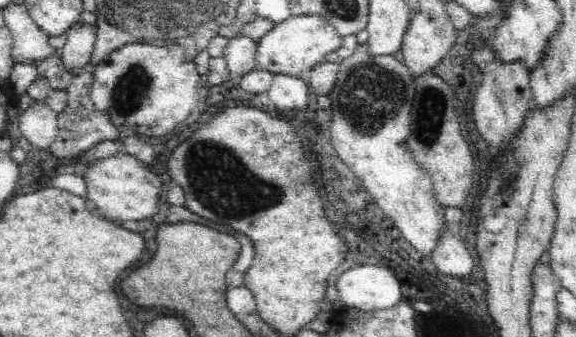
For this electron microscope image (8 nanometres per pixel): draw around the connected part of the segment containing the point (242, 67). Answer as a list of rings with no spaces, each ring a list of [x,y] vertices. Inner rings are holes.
[[[236,35],[228,38],[223,58],[230,73],[245,73],[256,70],[256,42],[246,36]]]

